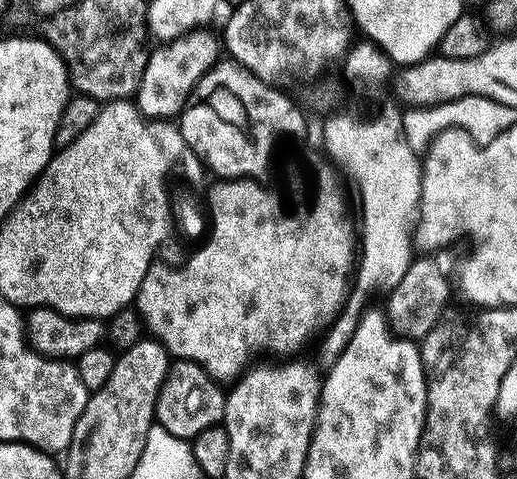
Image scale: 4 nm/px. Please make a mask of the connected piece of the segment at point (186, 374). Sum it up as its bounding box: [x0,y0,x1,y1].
[154,360,226,441]

